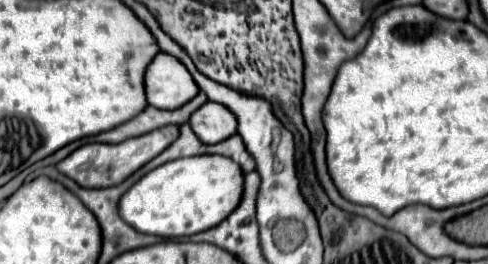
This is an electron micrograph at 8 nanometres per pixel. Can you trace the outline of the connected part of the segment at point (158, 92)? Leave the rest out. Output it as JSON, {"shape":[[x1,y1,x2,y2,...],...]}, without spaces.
{"shape":[[157,54,145,72,145,90,151,106,169,110,183,106,197,96,197,84,185,68,171,54]]}

